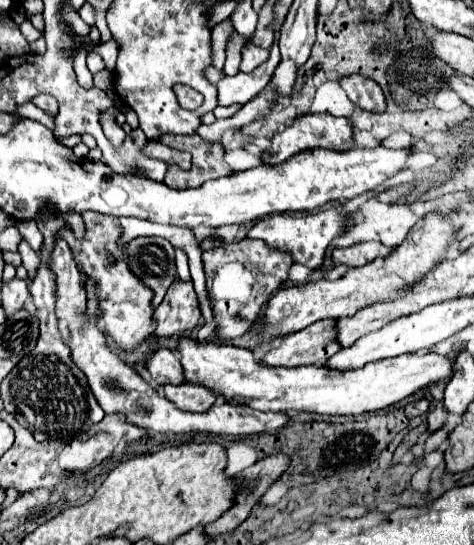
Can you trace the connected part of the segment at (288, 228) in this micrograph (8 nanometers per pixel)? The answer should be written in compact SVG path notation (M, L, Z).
M332 207L328 211L314 213L314 215L306 215L306 217L272 215L268 219L260 219L258 223L254 223L254 227L248 231L246 237L248 239L262 239L274 249L290 251L292 257L296 259L296 263L306 265L308 269L320 269L324 263L324 253L326 253L328 245L332 243L332 239L342 237L350 229L352 219L354 219L352 213L338 211L336 207Z

